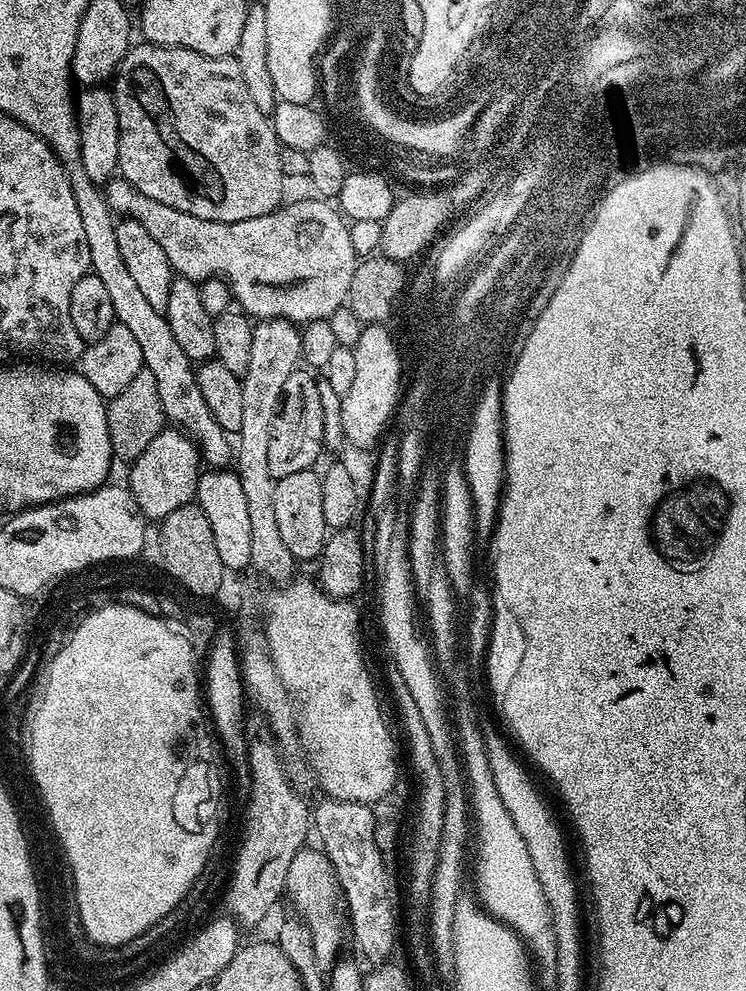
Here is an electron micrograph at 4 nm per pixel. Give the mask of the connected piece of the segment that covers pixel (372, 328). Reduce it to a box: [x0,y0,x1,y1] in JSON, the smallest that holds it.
[340,324,404,500]

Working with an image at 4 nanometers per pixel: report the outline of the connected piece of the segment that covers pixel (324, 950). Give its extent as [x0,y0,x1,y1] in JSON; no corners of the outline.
[287,846,346,970]

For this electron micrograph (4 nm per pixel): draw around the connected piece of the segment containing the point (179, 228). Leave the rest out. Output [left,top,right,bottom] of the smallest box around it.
[103,178,358,326]

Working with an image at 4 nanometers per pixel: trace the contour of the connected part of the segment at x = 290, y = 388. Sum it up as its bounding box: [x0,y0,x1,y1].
[267,370,325,481]

